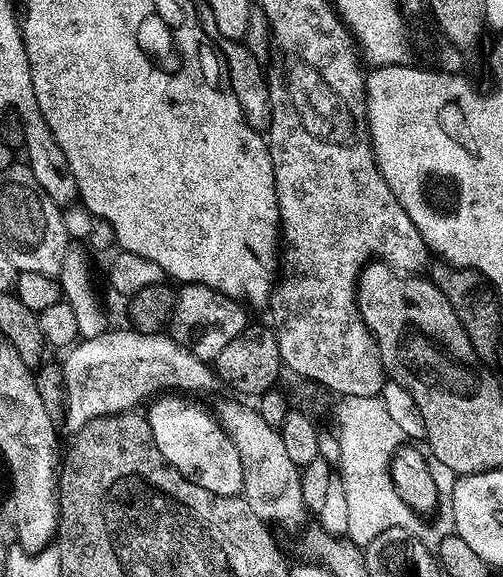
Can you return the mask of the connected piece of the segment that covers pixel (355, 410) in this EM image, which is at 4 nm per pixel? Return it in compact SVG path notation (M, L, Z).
M343 395L337 403L337 430L335 436L341 450L339 474L344 480L348 502L348 522L345 535L357 547L364 549L387 529L407 529L426 545L436 545L444 535L454 534L453 489L455 476L450 467L437 463L434 483L437 486L437 523L424 523L422 516L407 505L396 492L392 481L390 463L402 446L403 428L391 421L387 405L379 397Z

